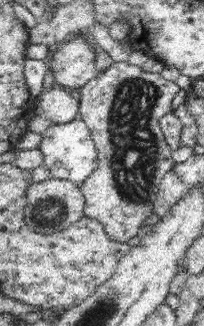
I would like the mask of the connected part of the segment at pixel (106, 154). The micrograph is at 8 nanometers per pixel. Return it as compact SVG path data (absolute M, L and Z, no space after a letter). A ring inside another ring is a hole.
M127 61L113 62L107 70L98 72L95 78L80 88L78 119L87 124L98 151L96 170L80 185L86 198L84 216L101 223L107 236L115 242L126 244L137 236L143 222L153 213L161 180L176 164L172 157L173 148L168 145L159 120L173 112L171 100L179 90L175 81L167 80L159 73L141 71Z

